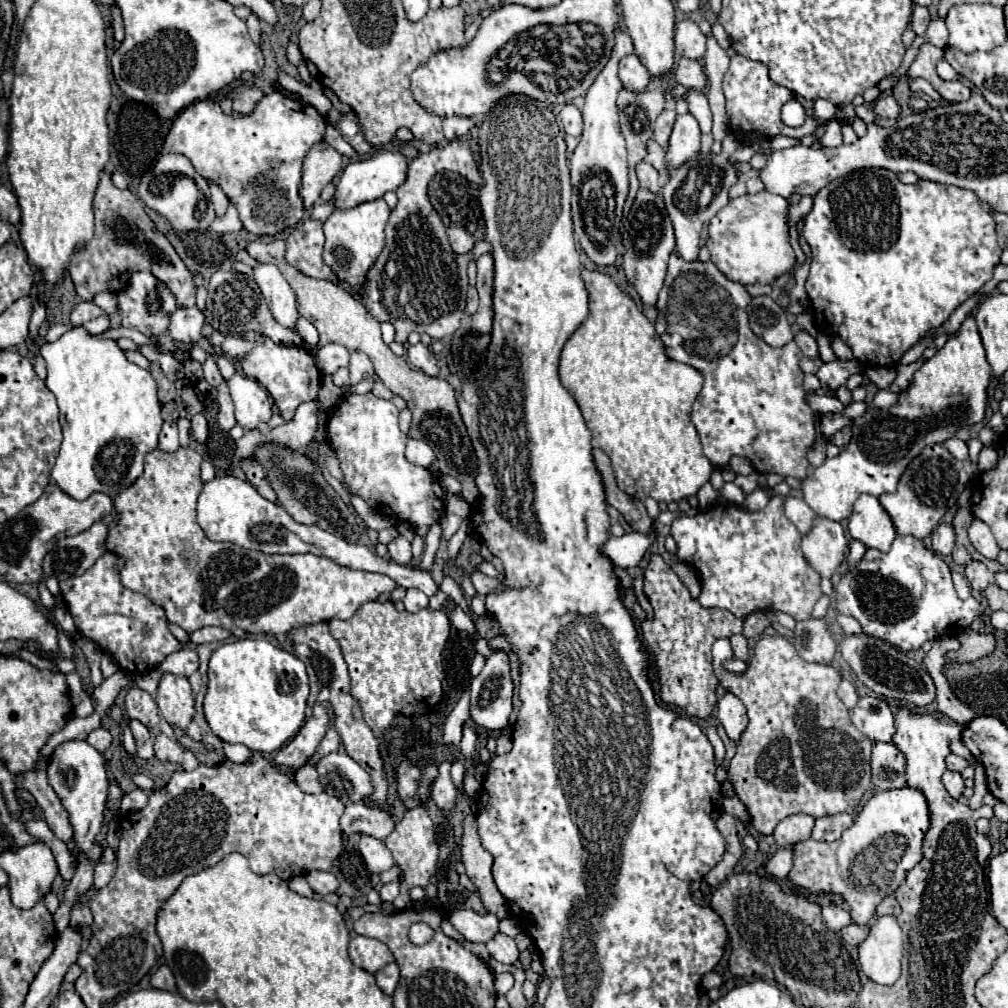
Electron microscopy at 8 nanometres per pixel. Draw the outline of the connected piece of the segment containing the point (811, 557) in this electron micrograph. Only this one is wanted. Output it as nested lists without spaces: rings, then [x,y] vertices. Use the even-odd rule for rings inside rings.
[[[816,516],[808,534],[802,536],[802,552],[820,576],[830,578],[844,560],[848,540],[838,522]]]

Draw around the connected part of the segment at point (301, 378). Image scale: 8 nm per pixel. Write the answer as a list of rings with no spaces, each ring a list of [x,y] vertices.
[[[266,338],[262,344],[254,346],[238,364],[248,378],[258,380],[258,384],[262,384],[270,392],[284,420],[290,420],[302,402],[318,398],[322,374],[314,362],[314,356],[302,346],[278,346],[270,338]]]

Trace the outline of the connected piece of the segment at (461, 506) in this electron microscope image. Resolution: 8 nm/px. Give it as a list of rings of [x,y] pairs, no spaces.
[[[452,494],[446,496],[446,510],[448,510],[448,512],[454,512],[454,514],[458,514],[458,516],[462,516],[462,518],[468,518],[468,514],[470,514],[468,502],[462,500],[460,496],[452,496]]]

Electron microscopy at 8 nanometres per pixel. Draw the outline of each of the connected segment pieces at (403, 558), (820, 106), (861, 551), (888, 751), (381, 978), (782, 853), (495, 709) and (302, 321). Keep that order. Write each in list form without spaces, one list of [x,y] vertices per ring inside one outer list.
[[[398,536],[396,540],[392,540],[392,542],[388,544],[388,554],[390,554],[390,558],[392,558],[394,562],[398,562],[398,564],[402,564],[402,566],[408,566],[410,560],[412,560],[410,542],[408,542],[406,538]]]
[[[816,100],[816,102],[814,102],[814,112],[816,112],[816,116],[820,116],[820,118],[824,118],[824,120],[834,120],[834,116],[836,116],[836,106],[830,104],[828,100]]]
[[[852,542],[850,554],[846,558],[846,566],[856,566],[856,562],[860,562],[864,554],[866,554],[866,548],[862,548],[862,544],[858,544],[858,542]]]
[[[876,742],[872,748],[872,784],[878,790],[904,788],[904,760],[894,744]]]
[[[390,962],[390,964],[386,964],[382,970],[378,970],[374,976],[376,976],[376,982],[378,982],[380,990],[392,996],[394,988],[396,988],[396,984],[398,984],[398,980],[400,980],[400,976],[398,976],[398,966],[396,966],[394,962]]]
[[[778,848],[768,864],[768,874],[775,880],[785,879],[793,866],[793,857],[791,849]]]
[[[494,650],[484,664],[484,670],[480,676],[476,676],[470,684],[470,718],[492,732],[500,732],[508,726],[508,716],[512,712],[512,694],[514,694],[514,682],[510,676],[510,660],[508,654],[502,650]]]
[[[298,318],[296,322],[296,330],[298,334],[302,336],[302,340],[308,344],[308,346],[318,346],[318,330],[306,320],[306,318]]]

